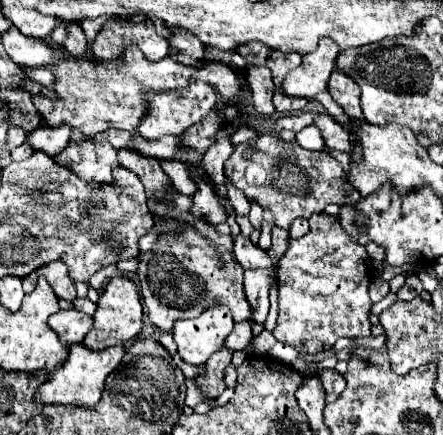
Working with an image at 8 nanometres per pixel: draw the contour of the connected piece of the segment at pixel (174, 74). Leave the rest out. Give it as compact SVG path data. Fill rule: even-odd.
M135 45L124 48L122 56L118 60L100 60L94 62L90 58L84 60L72 60L66 58L62 62L52 64L50 72L54 74L54 86L50 88L56 98L46 98L44 94L32 96L32 102L38 110L42 104L52 104L54 108L68 108L66 92L76 90L78 94L78 130L86 136L94 136L98 132L106 132L110 128L120 128L128 132L136 132L138 120L142 118L142 112L146 112L146 100L144 96L154 96L158 90L172 90L172 88L186 88L190 80L202 80L210 86L214 86L224 100L238 100L242 94L242 78L234 68L224 64L204 64L200 70L194 66L184 66L174 62L172 58L162 58L158 62L150 62L144 58L144 54Z

